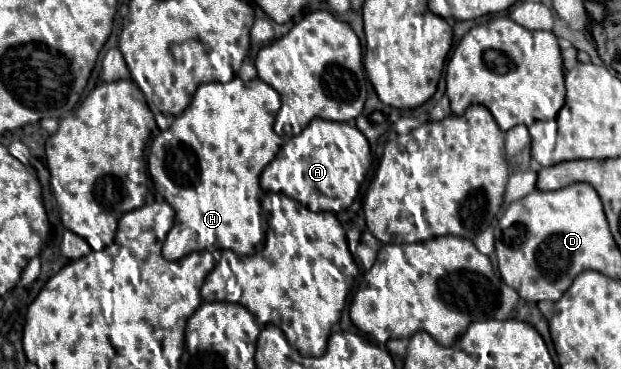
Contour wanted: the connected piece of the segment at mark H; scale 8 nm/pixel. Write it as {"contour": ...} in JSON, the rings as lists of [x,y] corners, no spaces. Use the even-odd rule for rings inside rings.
{"contour":[[[234,78],[234,80],[226,82],[226,84],[220,84],[220,82],[202,84],[202,86],[196,90],[196,94],[194,94],[190,106],[174,120],[174,124],[172,124],[168,130],[160,133],[160,136],[156,136],[156,138],[152,140],[150,154],[148,154],[148,172],[150,172],[150,176],[152,176],[152,182],[154,182],[156,192],[160,192],[160,194],[166,198],[166,202],[168,202],[168,204],[174,208],[174,212],[176,212],[176,220],[174,220],[176,224],[174,224],[172,230],[168,232],[166,242],[164,242],[164,248],[162,248],[162,256],[164,256],[166,260],[180,260],[180,258],[186,256],[188,252],[196,252],[196,250],[214,252],[214,250],[224,250],[224,248],[228,248],[228,250],[232,250],[232,252],[236,252],[236,254],[254,254],[256,248],[262,244],[262,240],[265,239],[265,228],[261,208],[262,190],[260,184],[258,184],[258,178],[260,178],[264,166],[276,156],[276,152],[278,152],[280,146],[282,146],[282,138],[280,138],[280,136],[274,132],[274,128],[272,128],[272,126],[274,126],[274,116],[276,116],[278,110],[280,110],[280,96],[278,96],[278,92],[276,92],[272,86],[268,86],[266,82],[262,82],[260,78],[250,80],[250,82],[244,82],[244,80],[240,80],[240,78]]]}

